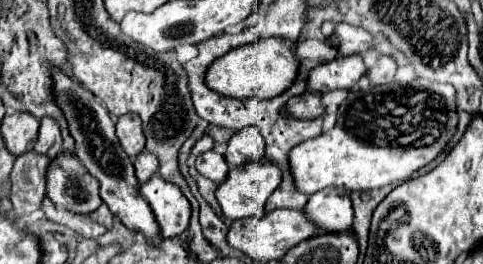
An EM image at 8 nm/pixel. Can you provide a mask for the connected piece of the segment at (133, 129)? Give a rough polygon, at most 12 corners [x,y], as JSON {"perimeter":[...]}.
{"perimeter":[[125,114],[117,120],[121,148],[133,158],[145,150],[141,118]]}

